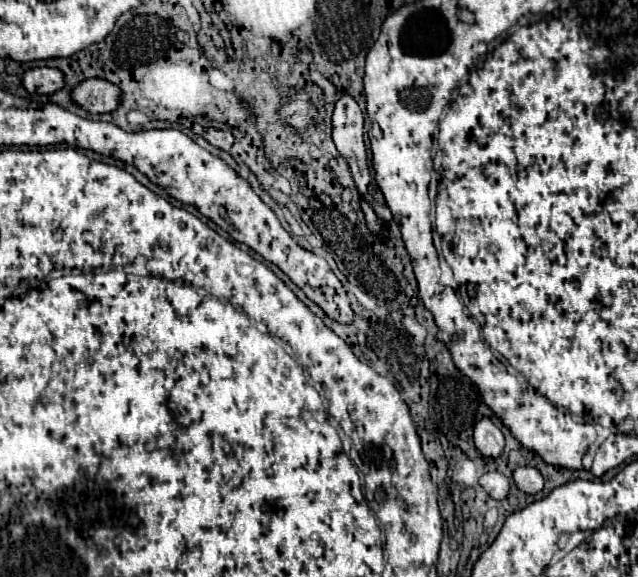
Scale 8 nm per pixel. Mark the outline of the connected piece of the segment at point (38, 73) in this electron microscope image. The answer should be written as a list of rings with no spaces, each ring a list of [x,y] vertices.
[[[34,67],[34,69],[26,71],[22,83],[28,89],[28,93],[32,93],[32,95],[34,93],[52,95],[54,91],[64,87],[64,73],[60,69],[52,69],[52,67]]]

